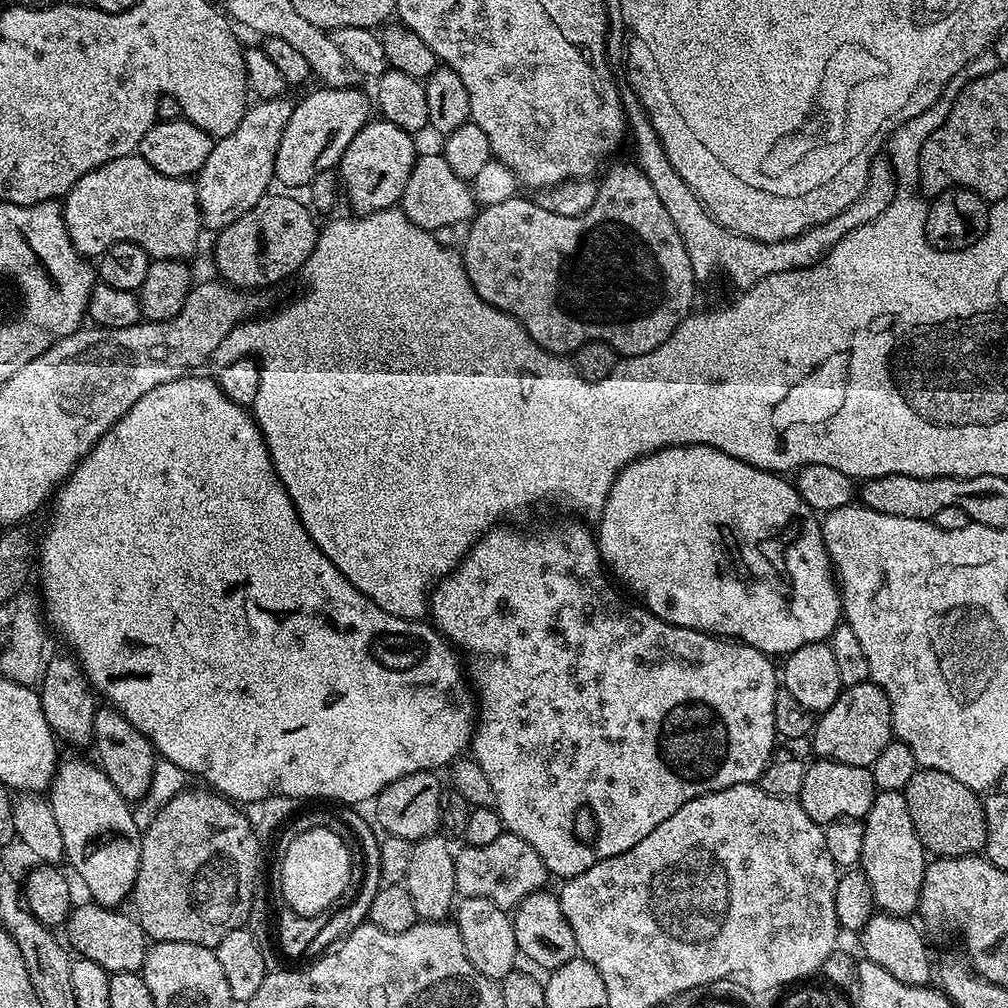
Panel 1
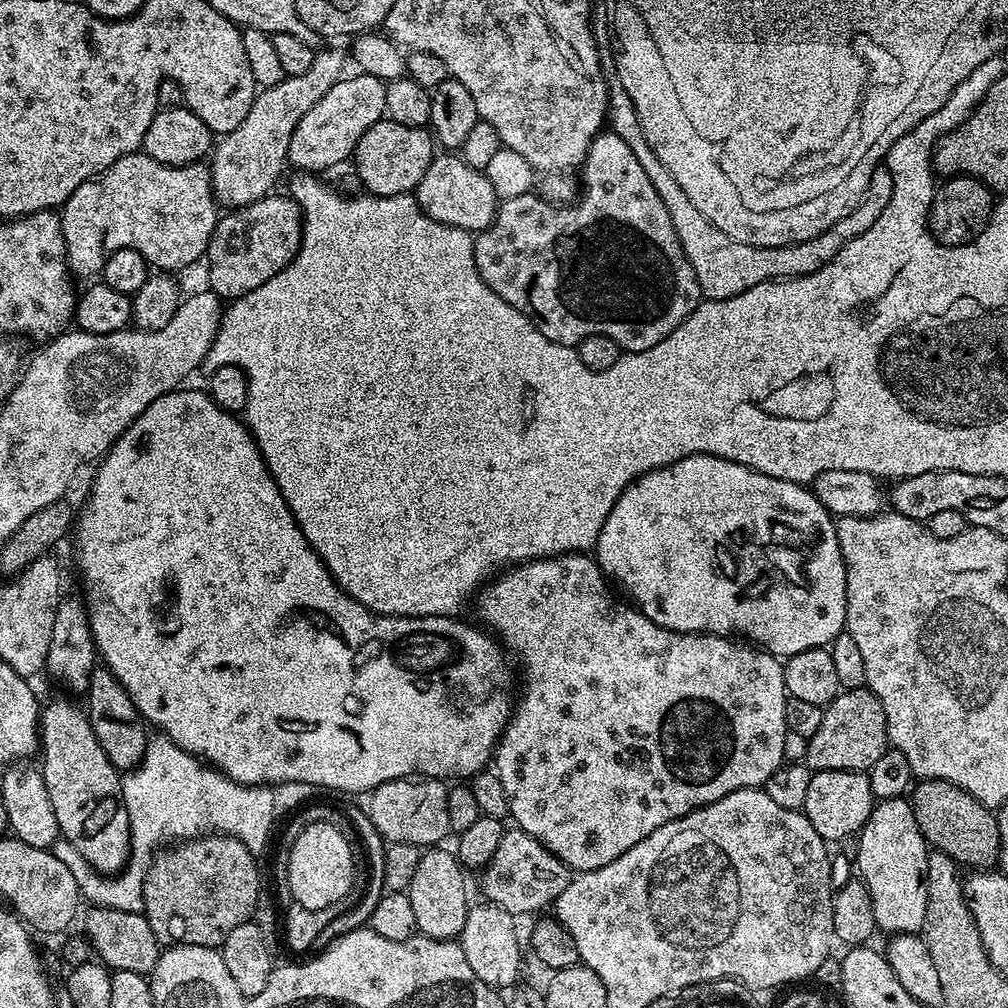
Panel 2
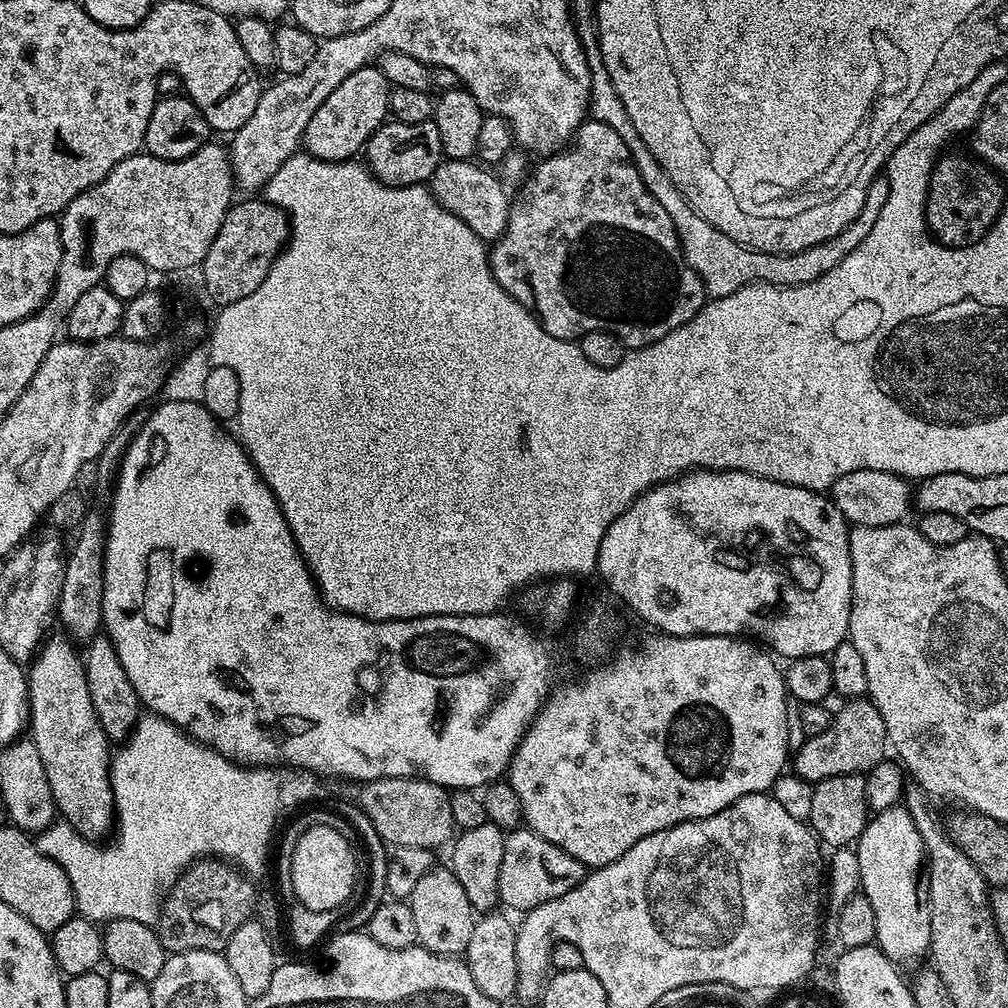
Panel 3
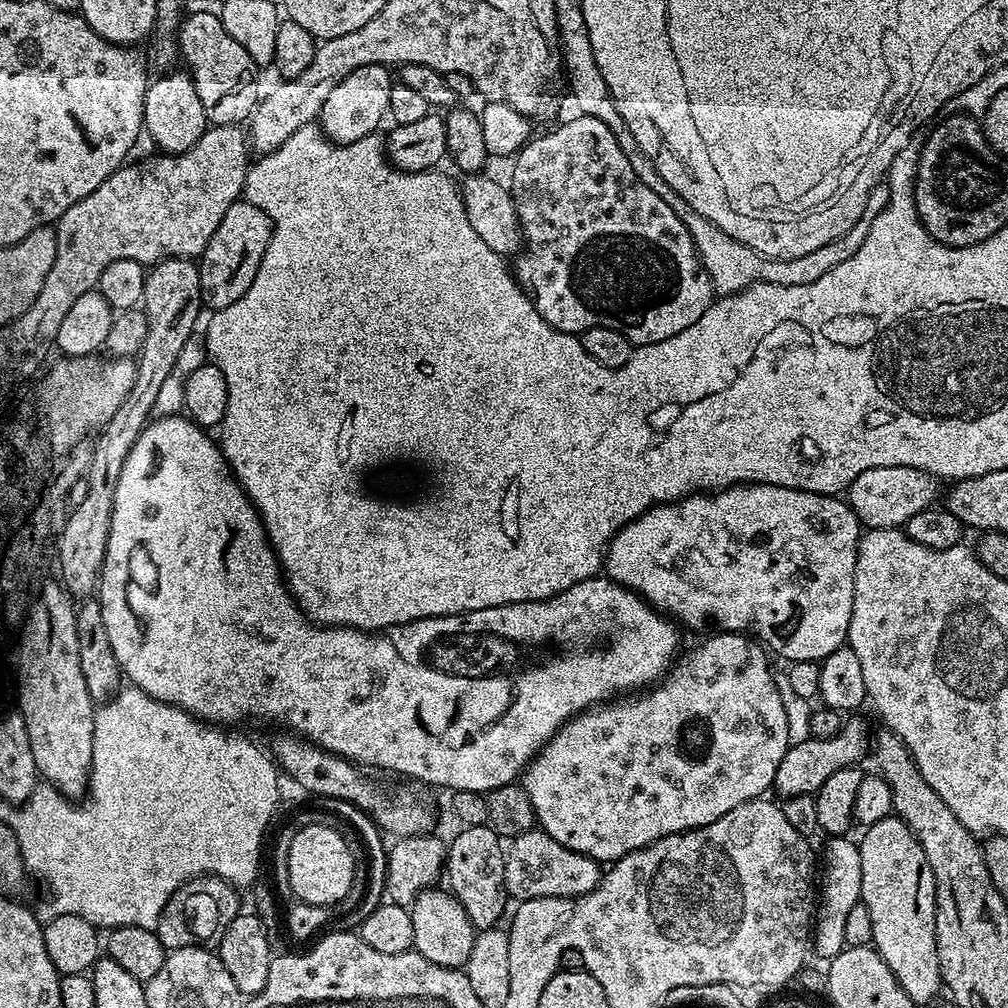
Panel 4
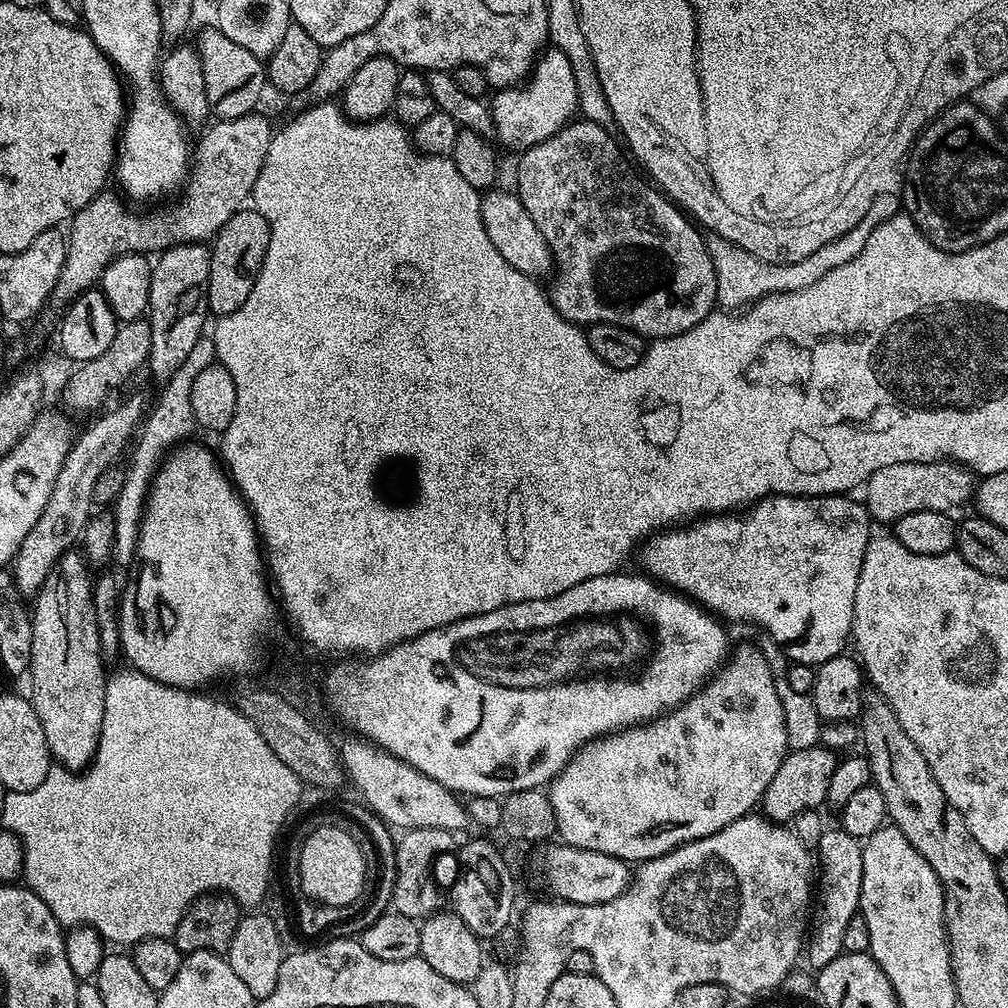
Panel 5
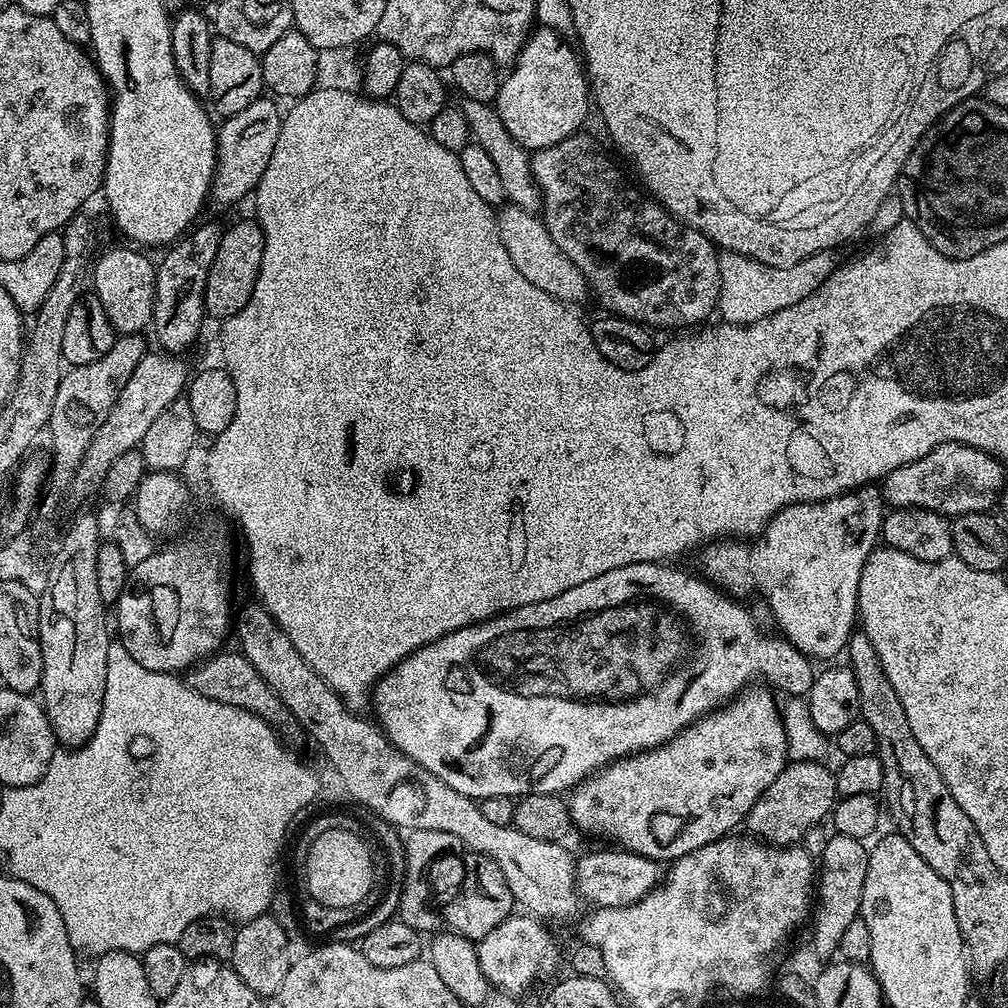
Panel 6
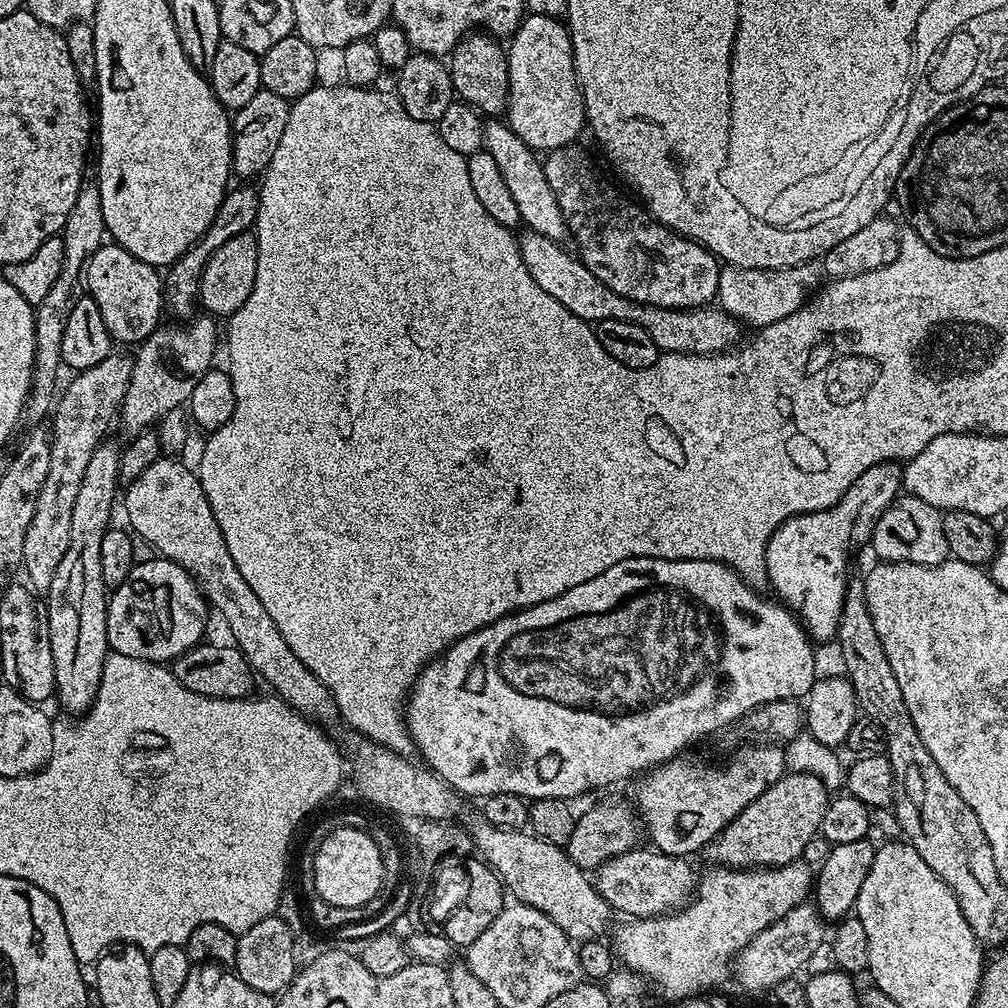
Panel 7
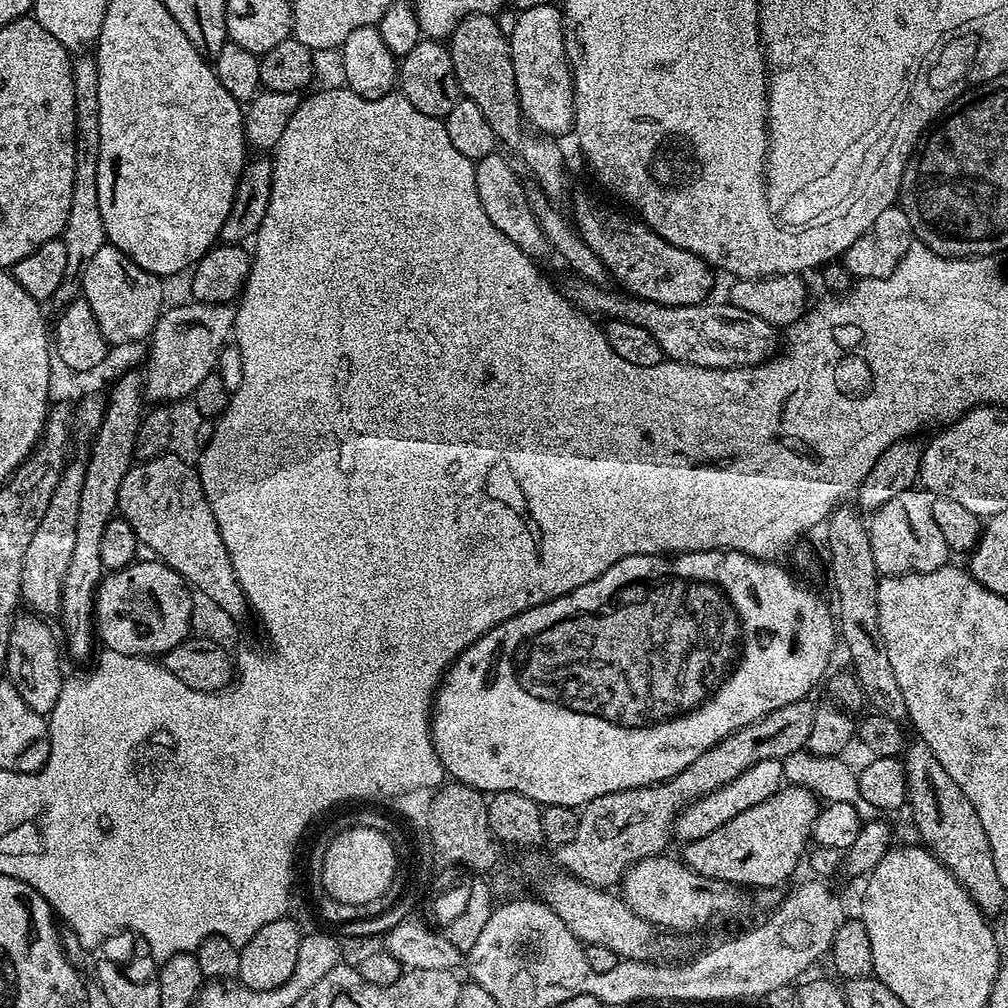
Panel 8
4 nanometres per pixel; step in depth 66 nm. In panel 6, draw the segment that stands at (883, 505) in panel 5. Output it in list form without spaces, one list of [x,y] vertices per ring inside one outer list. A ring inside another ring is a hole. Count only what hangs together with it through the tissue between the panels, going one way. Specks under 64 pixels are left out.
[[[940,444],[934,450],[930,450],[930,454],[926,454],[922,458],[918,458],[914,462],[910,462],[906,466],[898,466],[894,471],[889,472],[882,480],[882,499],[885,505],[892,508],[925,508],[931,512],[940,512],[949,518],[953,516],[961,516],[967,512],[988,512],[989,509],[999,501],[1001,492],[1005,491],[1006,484],[1004,484],[1004,468],[1005,465],[997,460],[995,456],[990,455],[989,452],[983,452],[977,448],[971,448],[965,444]]]

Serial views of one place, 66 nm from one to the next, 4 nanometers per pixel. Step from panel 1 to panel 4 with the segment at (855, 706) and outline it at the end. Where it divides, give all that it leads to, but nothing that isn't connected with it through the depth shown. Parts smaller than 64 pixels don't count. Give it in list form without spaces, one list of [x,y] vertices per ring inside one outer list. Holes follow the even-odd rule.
[[[848,718],[840,725],[840,732],[825,740],[806,739],[789,746],[782,762],[778,762],[776,771],[775,791],[781,792],[781,797],[811,796],[819,790],[822,782],[843,768],[850,768],[861,763],[860,759],[870,752],[870,732],[860,720]]]

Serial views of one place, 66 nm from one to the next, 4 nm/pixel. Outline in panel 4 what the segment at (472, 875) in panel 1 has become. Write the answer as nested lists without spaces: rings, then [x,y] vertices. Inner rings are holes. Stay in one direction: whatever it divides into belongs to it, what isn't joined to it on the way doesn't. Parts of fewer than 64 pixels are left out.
[[[533,830],[515,837],[506,852],[506,890],[513,901],[533,900],[534,898],[566,898],[567,896],[581,896],[594,890],[600,884],[602,868],[597,861],[586,854],[578,854],[562,842],[554,842],[550,834]]]

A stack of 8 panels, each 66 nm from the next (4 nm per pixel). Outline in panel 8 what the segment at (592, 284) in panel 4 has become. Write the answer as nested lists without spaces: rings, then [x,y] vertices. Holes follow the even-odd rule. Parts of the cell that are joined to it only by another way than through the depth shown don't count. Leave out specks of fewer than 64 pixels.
[[[588,196],[576,200],[575,227],[580,239],[598,254],[609,277],[621,284],[623,291],[640,300],[649,300],[670,306],[703,304],[712,292],[713,269],[702,258],[682,250],[666,238],[654,234],[639,218],[623,216],[604,204],[595,204]]]

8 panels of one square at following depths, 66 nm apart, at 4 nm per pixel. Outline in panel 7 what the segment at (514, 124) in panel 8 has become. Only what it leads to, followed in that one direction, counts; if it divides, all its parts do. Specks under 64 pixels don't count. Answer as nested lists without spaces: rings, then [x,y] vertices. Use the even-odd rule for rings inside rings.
[[[471,32],[456,44],[450,54],[449,72],[453,93],[486,116],[501,115],[508,105],[509,68],[508,58],[501,43],[485,32]]]

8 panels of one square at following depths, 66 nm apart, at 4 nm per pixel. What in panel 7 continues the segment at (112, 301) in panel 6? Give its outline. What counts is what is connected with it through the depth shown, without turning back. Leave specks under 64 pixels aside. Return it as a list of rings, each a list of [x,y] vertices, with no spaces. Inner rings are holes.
[[[105,242],[90,258],[84,275],[87,295],[98,302],[102,322],[117,345],[139,346],[145,338],[161,327],[160,312],[165,311],[164,281],[161,273],[146,262],[134,258],[115,242]]]

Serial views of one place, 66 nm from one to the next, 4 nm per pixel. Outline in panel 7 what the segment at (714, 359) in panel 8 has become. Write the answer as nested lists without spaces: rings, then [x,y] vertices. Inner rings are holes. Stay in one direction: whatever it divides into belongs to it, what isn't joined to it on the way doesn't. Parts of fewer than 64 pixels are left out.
[[[525,231],[523,235],[524,237],[521,235],[518,240],[520,257],[526,266],[526,270],[530,270],[530,278],[534,278],[534,282],[538,282],[538,286],[542,286],[542,290],[546,290],[546,294],[550,294],[550,298],[562,302],[562,306],[566,306],[566,310],[570,310],[570,314],[574,314],[577,321],[617,320],[618,322],[634,322],[638,326],[642,326],[642,330],[646,330],[646,334],[650,334],[650,338],[654,338],[654,342],[660,348],[661,353],[685,352],[691,356],[715,356],[717,352],[729,351],[741,339],[741,337],[739,338],[740,331],[742,331],[740,321],[735,320],[729,312],[725,312],[719,306],[658,308],[653,304],[639,304],[628,298],[622,298],[618,294],[614,294],[614,290],[610,290],[610,286],[598,282],[598,278],[594,278],[594,274],[590,274],[590,270],[580,259],[573,255],[571,251],[568,253],[564,249],[565,245],[563,243],[550,238],[542,238],[542,234],[537,232]]]

